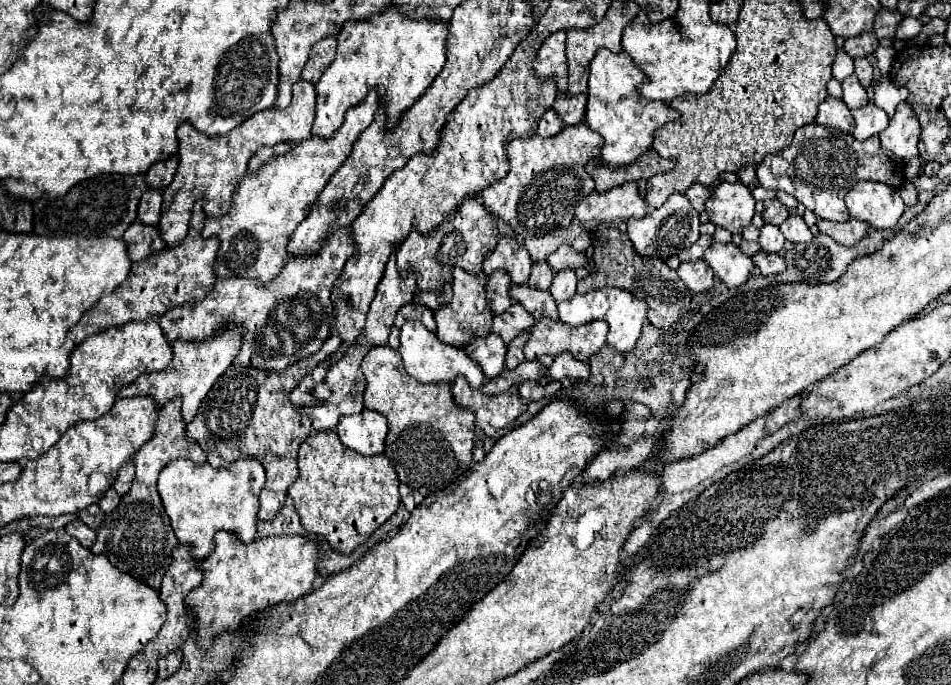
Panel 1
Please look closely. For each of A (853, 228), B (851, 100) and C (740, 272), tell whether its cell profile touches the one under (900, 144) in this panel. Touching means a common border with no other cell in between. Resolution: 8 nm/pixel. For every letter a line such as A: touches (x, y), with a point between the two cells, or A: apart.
A: apart
B: apart
C: apart

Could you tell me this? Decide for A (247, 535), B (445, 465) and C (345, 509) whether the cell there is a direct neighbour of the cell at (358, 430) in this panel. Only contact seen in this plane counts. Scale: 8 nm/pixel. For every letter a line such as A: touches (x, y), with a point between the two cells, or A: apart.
A: apart
B: touches (377, 411)
C: touches (354, 449)

